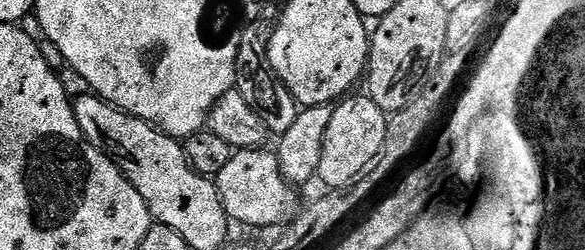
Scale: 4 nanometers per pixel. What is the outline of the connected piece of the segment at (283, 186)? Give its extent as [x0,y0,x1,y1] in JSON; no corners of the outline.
[216,149,299,226]

